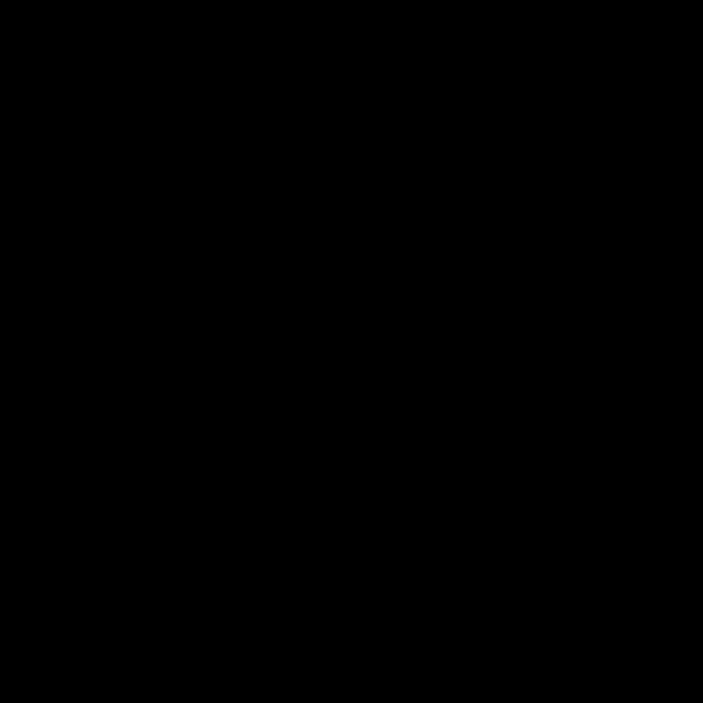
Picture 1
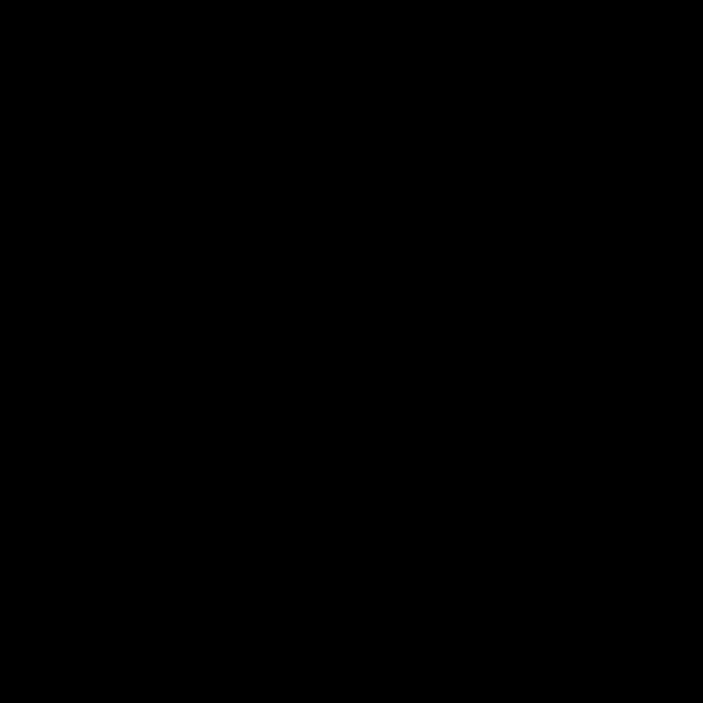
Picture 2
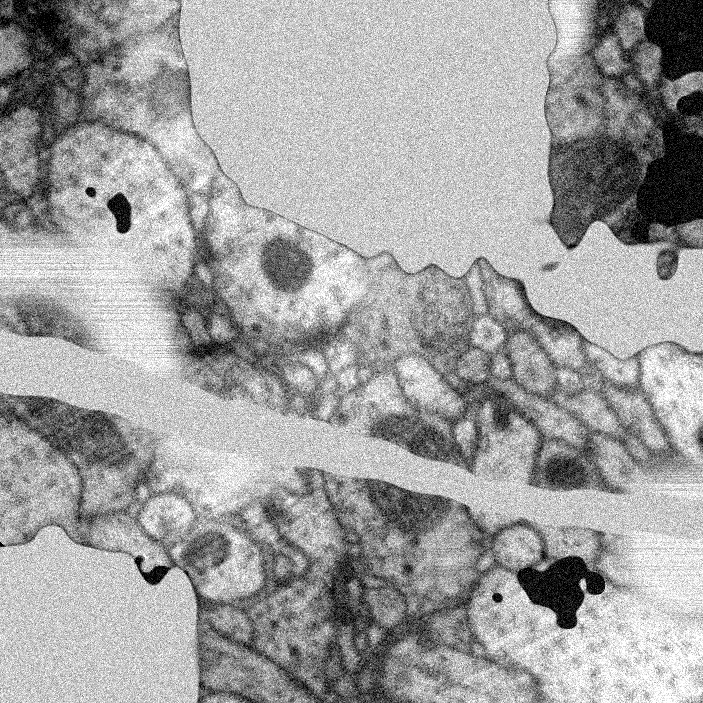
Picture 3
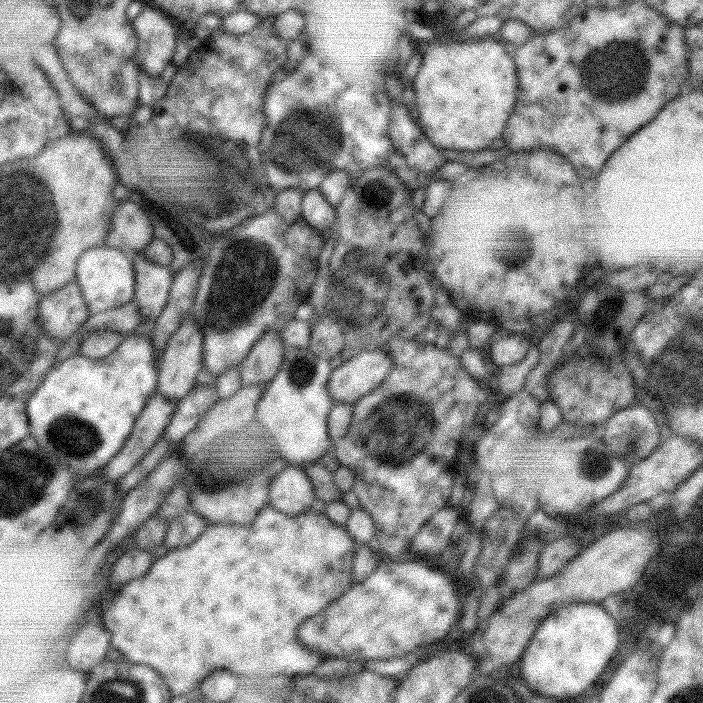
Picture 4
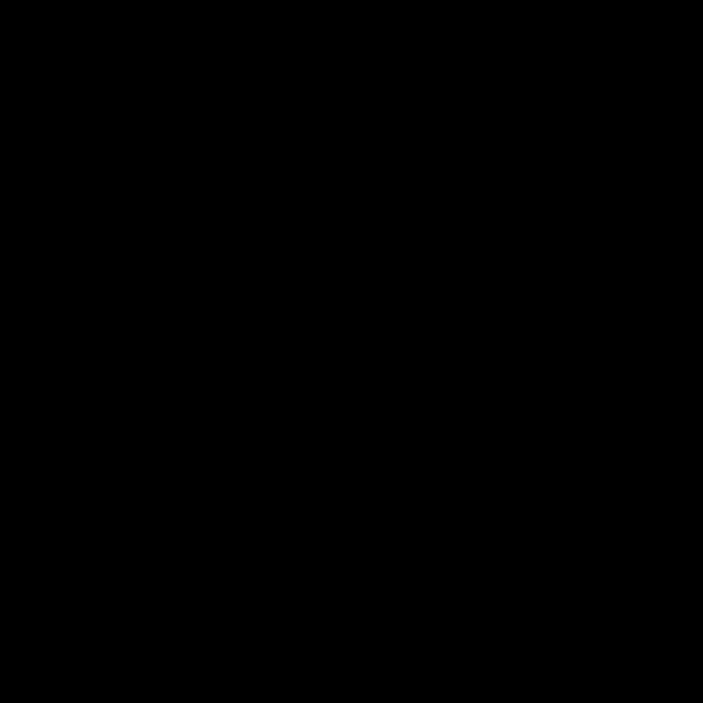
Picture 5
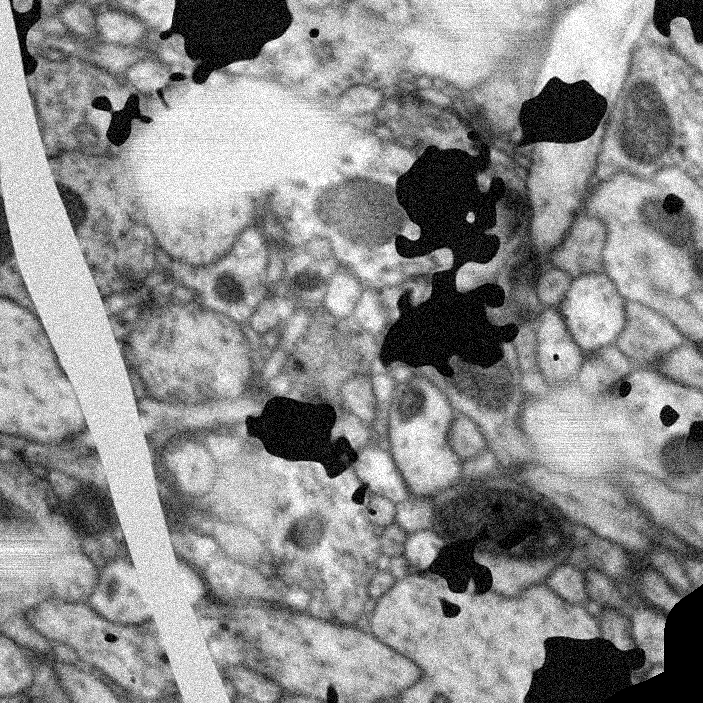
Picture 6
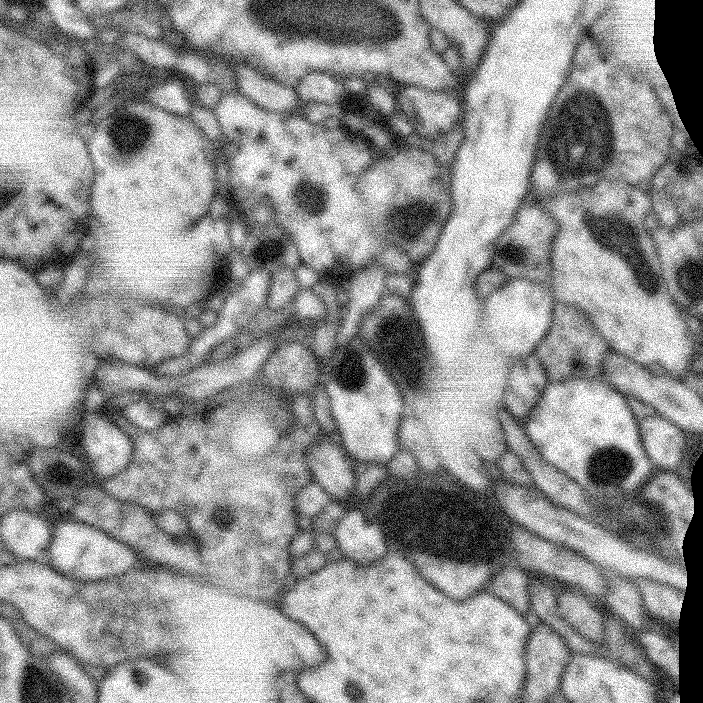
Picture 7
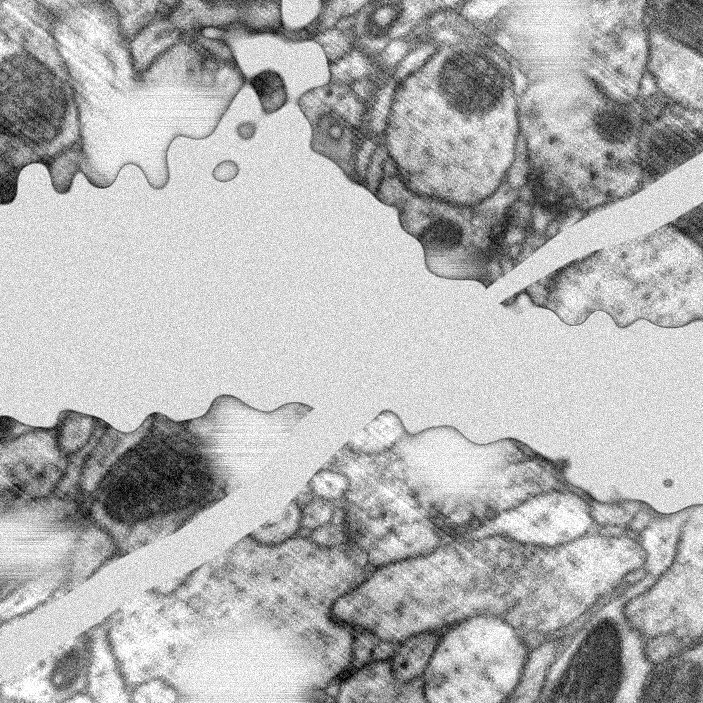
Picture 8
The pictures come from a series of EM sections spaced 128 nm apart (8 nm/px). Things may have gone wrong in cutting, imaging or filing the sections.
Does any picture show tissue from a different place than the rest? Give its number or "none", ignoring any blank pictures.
none

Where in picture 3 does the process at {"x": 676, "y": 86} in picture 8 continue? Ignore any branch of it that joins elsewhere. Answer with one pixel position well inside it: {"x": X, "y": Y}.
{"x": 15, "y": 140}

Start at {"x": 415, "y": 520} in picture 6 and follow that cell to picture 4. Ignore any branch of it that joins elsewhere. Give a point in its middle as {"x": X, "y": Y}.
{"x": 323, "y": 482}

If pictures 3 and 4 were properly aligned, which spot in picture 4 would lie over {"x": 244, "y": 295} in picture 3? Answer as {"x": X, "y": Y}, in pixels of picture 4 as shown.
{"x": 554, "y": 268}

